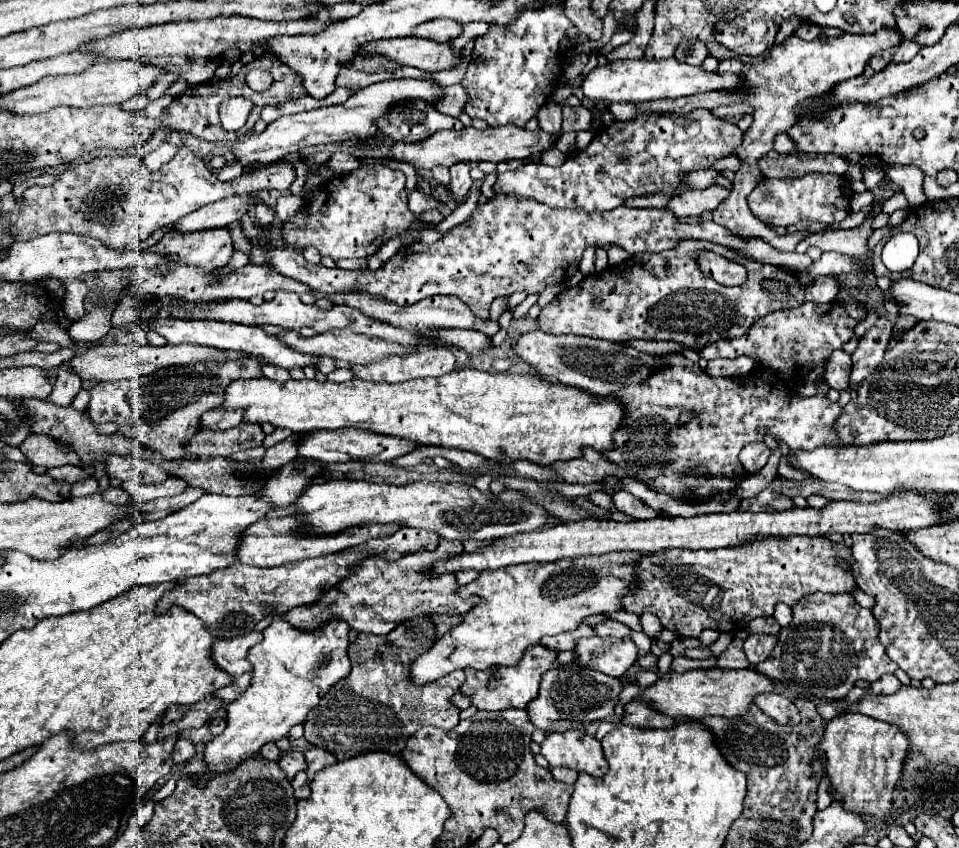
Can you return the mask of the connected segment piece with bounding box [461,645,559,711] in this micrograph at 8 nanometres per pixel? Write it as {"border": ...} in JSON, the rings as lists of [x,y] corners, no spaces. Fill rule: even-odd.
{"border":[[[535,645],[527,651],[527,657],[523,657],[523,661],[519,661],[519,665],[513,665],[513,667],[493,665],[485,671],[465,669],[467,679],[461,685],[461,693],[471,697],[471,703],[483,711],[501,711],[501,709],[509,709],[509,707],[525,709],[527,703],[531,699],[535,699],[535,693],[539,691],[539,681],[541,681],[543,673],[547,673],[553,667],[553,663],[557,661],[557,655],[559,653],[555,649],[549,649],[545,645]]]}

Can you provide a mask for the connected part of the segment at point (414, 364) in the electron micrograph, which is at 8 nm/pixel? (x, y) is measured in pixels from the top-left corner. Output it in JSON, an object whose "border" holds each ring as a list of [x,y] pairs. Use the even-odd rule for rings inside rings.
{"border":[[[423,347],[411,355],[387,355],[367,365],[351,363],[351,371],[359,379],[375,383],[399,383],[419,377],[441,377],[455,371],[455,355],[447,349]]]}

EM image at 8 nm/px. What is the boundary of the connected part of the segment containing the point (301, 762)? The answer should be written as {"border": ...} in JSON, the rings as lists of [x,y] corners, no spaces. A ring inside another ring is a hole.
{"border":[[[289,751],[289,753],[285,753],[285,755],[279,759],[279,765],[281,765],[281,769],[285,771],[285,775],[287,775],[289,779],[293,779],[297,771],[307,769],[307,763],[305,763],[305,757],[303,757],[301,751]]]}

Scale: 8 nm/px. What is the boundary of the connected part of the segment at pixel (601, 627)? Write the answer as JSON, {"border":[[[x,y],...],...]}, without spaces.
{"border":[[[607,619],[605,623],[599,623],[595,627],[595,633],[599,637],[629,637],[631,635],[631,629],[619,621],[611,621]]]}

